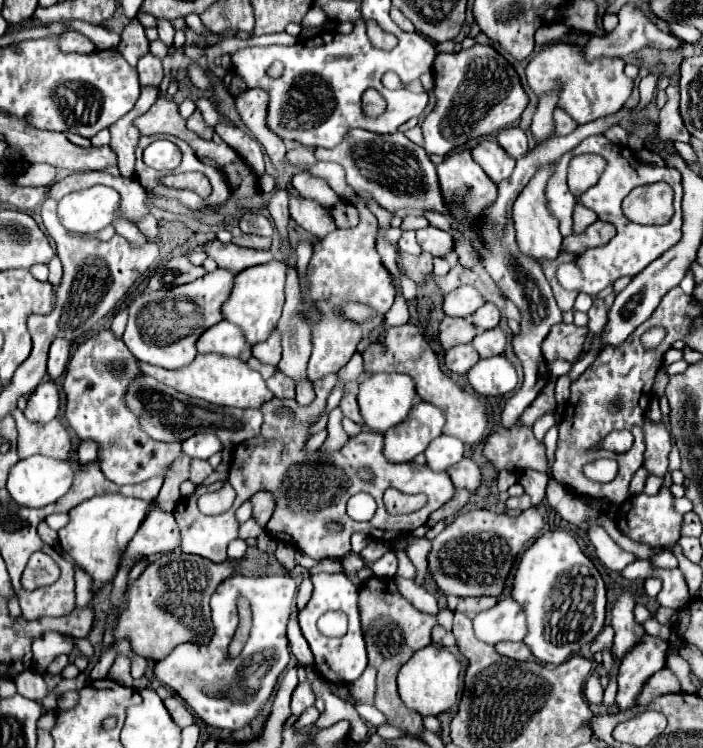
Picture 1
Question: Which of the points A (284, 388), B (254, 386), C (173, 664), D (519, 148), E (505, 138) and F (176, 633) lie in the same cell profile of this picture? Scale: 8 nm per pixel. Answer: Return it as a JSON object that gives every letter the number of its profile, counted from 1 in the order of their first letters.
{"A":1,"B":2,"C":3,"D":4,"E":4,"F":5}

